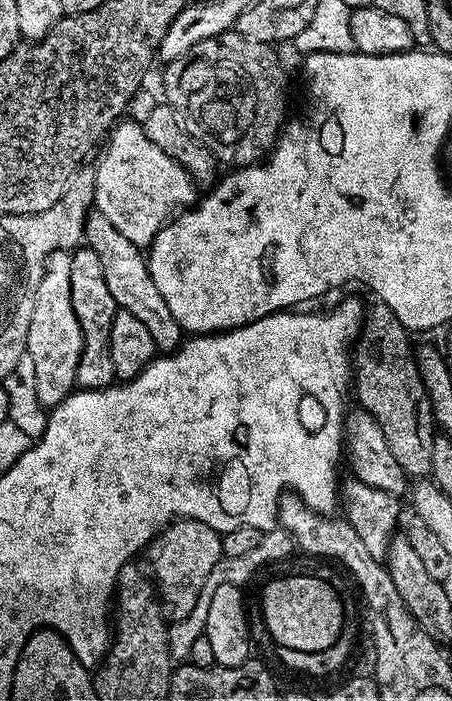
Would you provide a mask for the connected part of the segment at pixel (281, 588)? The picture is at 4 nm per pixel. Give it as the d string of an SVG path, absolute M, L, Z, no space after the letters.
M312 577L269 579L264 588L264 624L275 643L293 650L322 651L340 636L341 598L329 581Z

